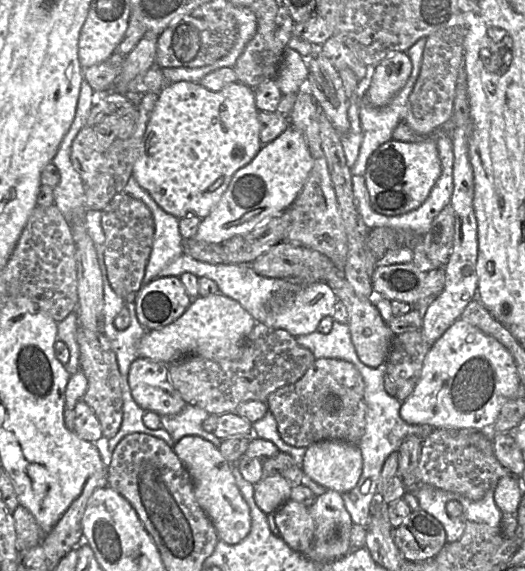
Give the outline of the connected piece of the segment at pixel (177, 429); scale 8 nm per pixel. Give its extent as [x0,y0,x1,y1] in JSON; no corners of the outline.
[160,404,222,448]

